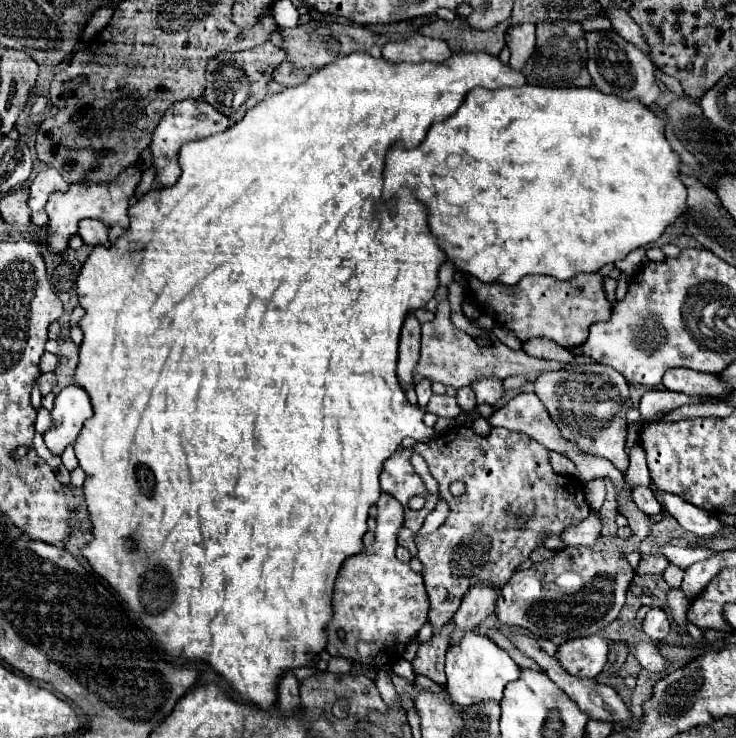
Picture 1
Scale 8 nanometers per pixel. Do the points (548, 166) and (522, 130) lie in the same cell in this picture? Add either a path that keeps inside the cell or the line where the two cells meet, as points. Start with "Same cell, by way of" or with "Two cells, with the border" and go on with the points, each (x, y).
Same cell, by way of (532, 146)

